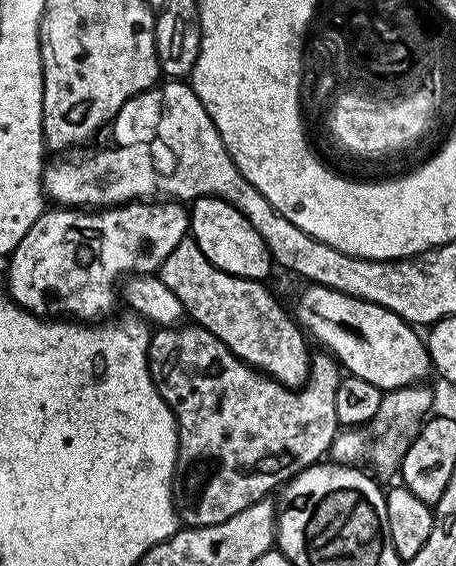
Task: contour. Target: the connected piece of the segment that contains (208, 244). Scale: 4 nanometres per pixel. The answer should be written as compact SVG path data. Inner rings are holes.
M213 197L194 200L189 207L189 235L195 240L197 249L225 273L263 281L273 271L273 260L265 241L261 241L261 233L257 233L257 229L253 229L253 225L225 201Z

